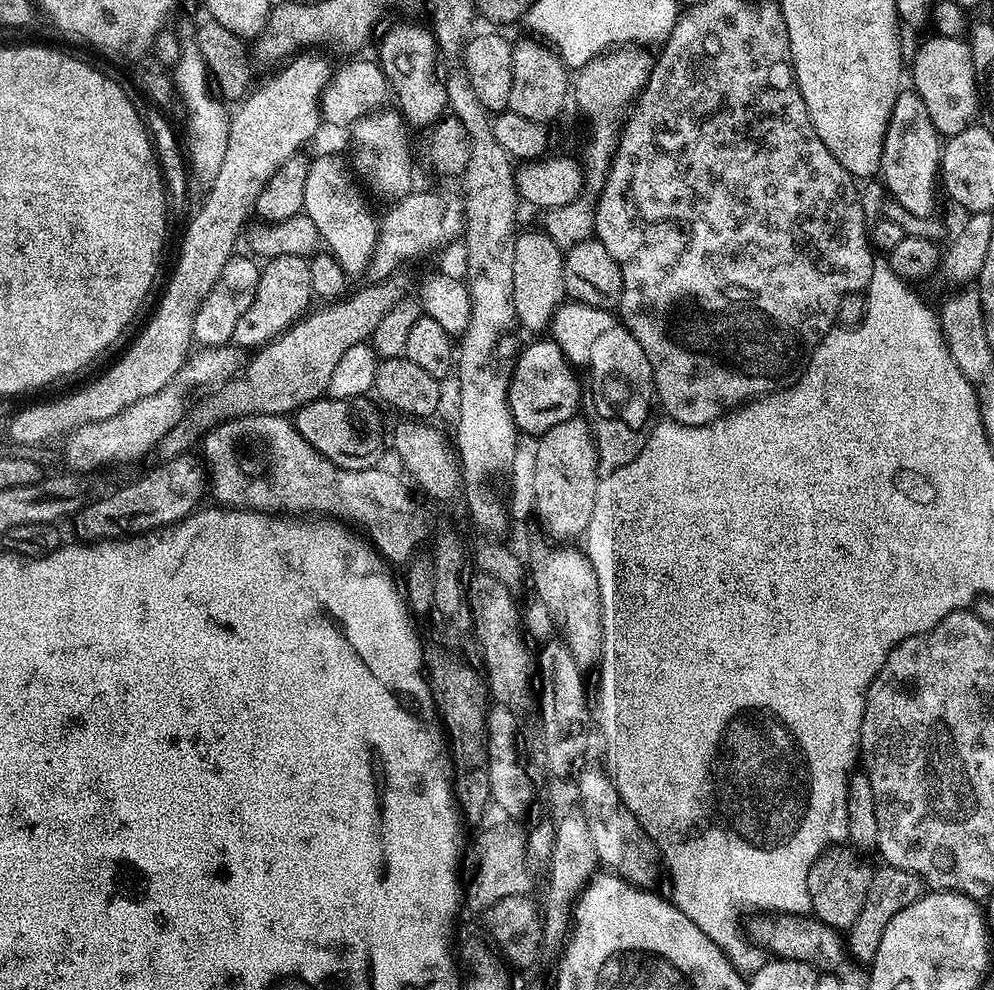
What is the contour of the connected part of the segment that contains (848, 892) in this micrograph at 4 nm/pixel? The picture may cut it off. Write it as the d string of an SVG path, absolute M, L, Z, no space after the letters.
M829 846L820 853L820 857L810 866L808 889L812 912L817 920L829 924L837 930L852 927L854 918L858 918L858 910L862 910L862 902L866 902L866 894L870 890L870 882L874 871L873 865L866 864L852 846Z

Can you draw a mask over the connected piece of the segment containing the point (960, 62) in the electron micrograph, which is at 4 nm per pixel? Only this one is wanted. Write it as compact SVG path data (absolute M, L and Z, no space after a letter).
M932 34L932 37L916 52L916 57L910 60L910 72L912 68L912 84L915 95L926 102L926 114L930 114L930 122L934 122L936 131L941 137L947 138L954 134L962 134L973 123L976 116L976 92L978 96L978 81L976 71L972 65L972 50L963 39L955 36L940 36Z

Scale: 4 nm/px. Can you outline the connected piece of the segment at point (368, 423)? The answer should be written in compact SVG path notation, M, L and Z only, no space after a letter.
M321 398L302 405L294 413L296 428L330 462L340 468L349 468L357 472L373 467L370 457L380 448L380 420L376 416L368 417L355 403L347 400Z

